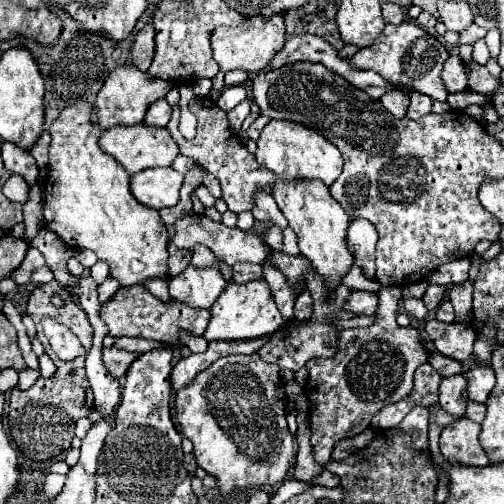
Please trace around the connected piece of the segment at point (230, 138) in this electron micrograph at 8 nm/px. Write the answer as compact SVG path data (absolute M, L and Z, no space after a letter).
M195 98L189 102L189 110L197 117L197 136L193 140L185 140L179 132L179 106L173 106L173 116L167 124L169 132L173 134L175 142L179 144L181 154L191 156L197 164L201 164L207 172L215 174L221 182L223 188L223 198L229 206L231 212L239 214L243 210L251 210L253 208L253 192L263 188L263 190L271 190L273 182L275 182L275 174L271 170L267 170L265 166L261 166L253 154L247 152L247 148L239 142L237 134L233 134L229 130L229 120L227 120L227 112L221 110L215 102L211 102L209 98Z

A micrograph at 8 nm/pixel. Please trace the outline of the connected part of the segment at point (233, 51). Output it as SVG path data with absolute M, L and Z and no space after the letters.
M275 14L271 18L263 18L263 16L243 18L241 26L233 26L233 28L219 26L211 34L213 58L221 66L221 72L229 72L235 68L245 72L259 72L269 64L269 58L273 58L273 54L277 54L277 50L281 50L283 44L285 44L283 14Z

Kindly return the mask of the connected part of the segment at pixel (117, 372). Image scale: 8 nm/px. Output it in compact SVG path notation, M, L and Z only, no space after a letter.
M103 348L103 364L107 368L107 372L121 380L129 368L129 364L137 358L137 354L133 352L125 352L125 350L117 350L117 348Z

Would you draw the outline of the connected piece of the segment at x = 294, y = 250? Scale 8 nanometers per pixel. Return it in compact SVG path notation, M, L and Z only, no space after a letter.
M288 226L283 230L283 251L288 255L297 256L299 252L297 234Z

